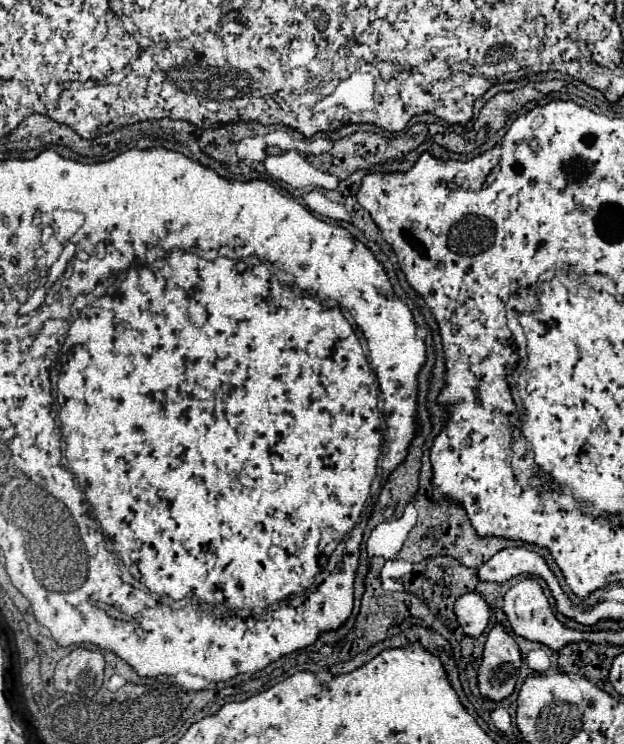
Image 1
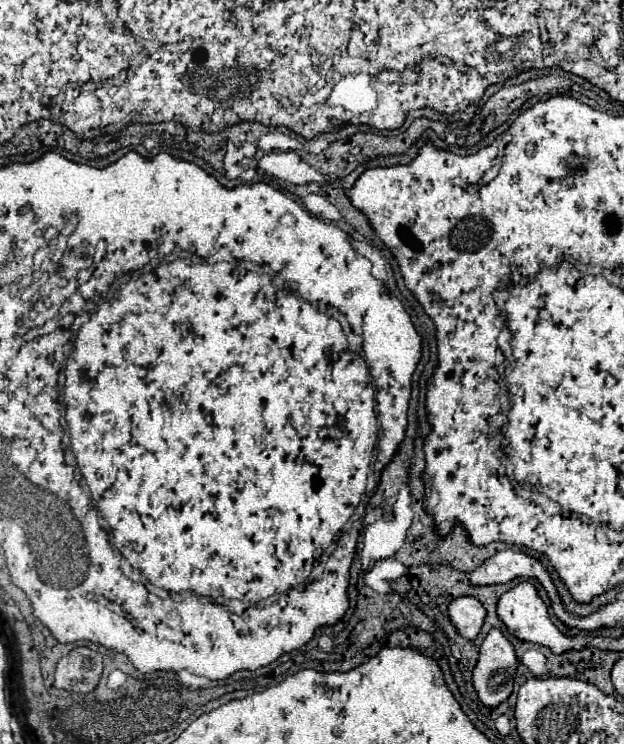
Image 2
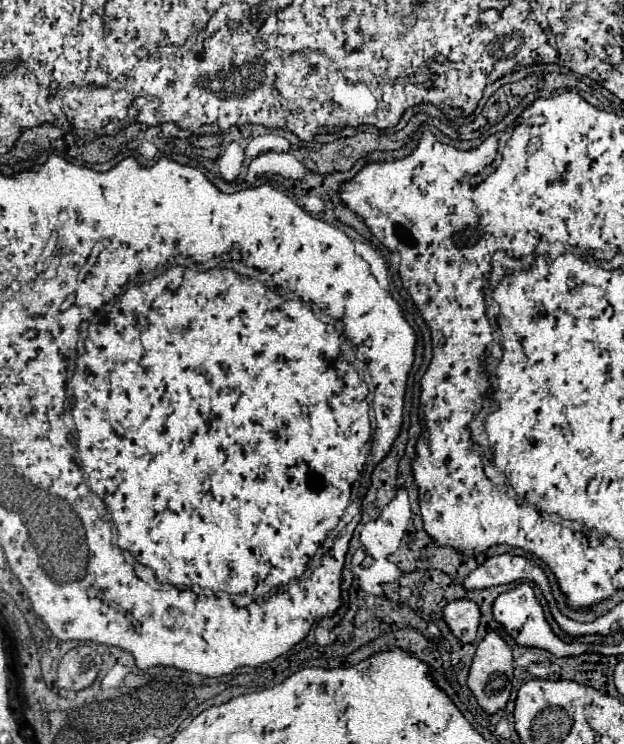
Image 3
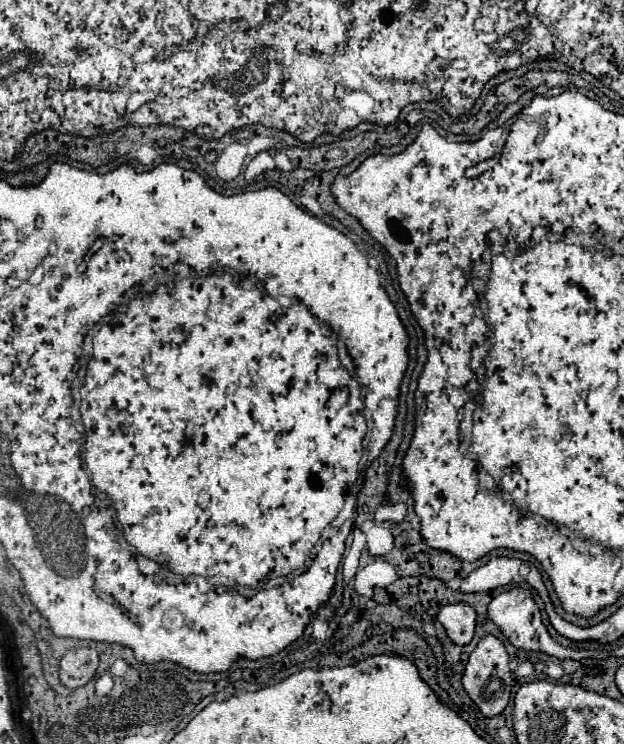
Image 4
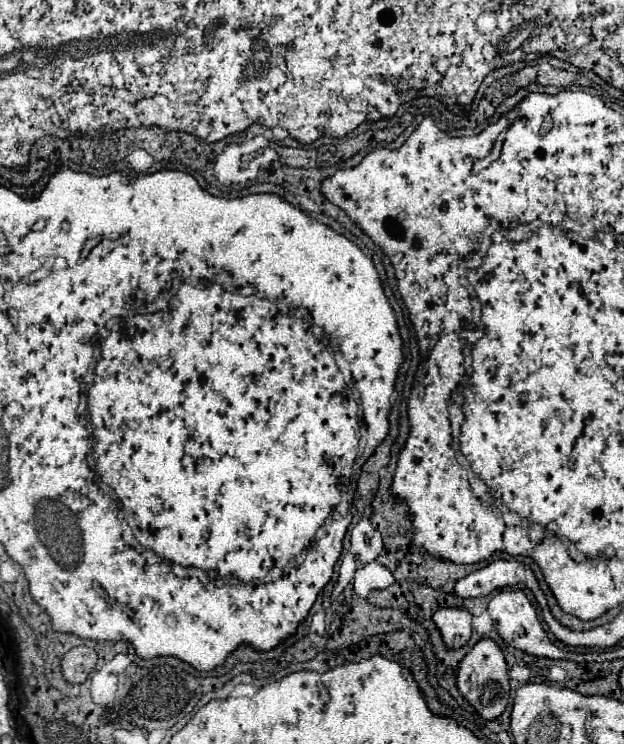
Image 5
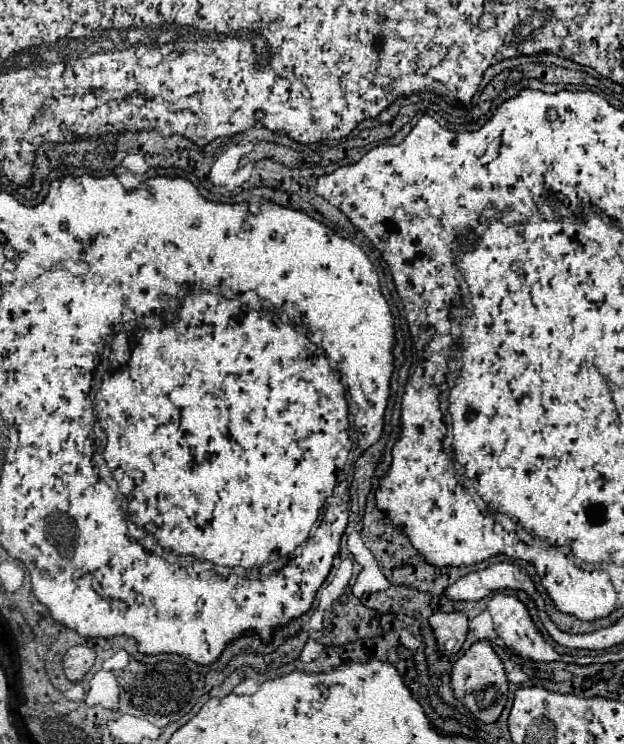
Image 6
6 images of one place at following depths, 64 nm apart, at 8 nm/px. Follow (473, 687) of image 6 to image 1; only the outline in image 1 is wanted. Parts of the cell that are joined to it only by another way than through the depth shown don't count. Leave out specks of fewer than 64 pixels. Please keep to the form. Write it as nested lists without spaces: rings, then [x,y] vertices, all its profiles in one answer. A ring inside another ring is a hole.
[[[496,624],[486,638],[482,664],[478,668],[478,688],[482,698],[500,702],[514,692],[522,656],[514,638],[502,624]]]

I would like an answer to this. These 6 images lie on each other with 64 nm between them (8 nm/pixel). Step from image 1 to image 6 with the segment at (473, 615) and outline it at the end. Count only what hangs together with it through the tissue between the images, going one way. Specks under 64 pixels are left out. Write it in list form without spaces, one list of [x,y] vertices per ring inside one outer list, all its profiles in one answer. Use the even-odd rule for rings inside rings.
[[[450,612],[450,614],[434,614],[430,616],[430,628],[436,638],[436,648],[446,654],[454,656],[468,634],[468,618],[462,612]]]

